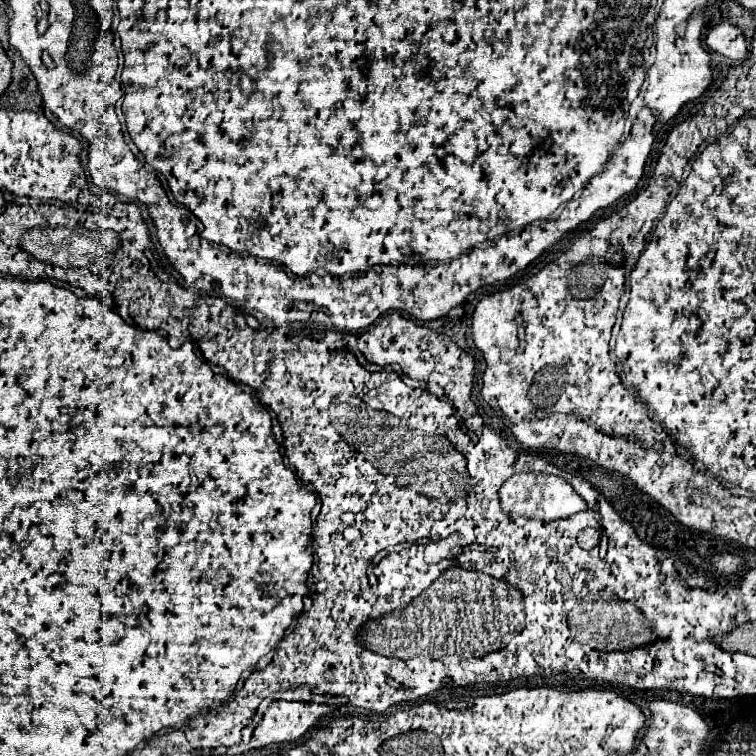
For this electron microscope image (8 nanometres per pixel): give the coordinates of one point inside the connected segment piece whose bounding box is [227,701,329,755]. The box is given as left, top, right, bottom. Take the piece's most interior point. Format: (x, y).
(283, 721)

